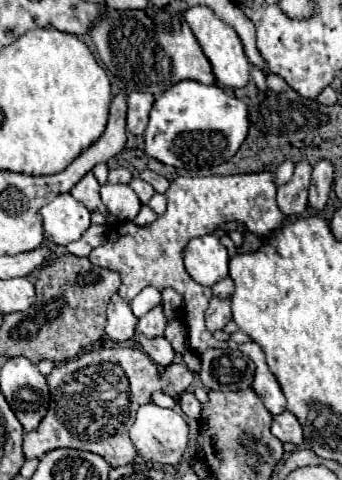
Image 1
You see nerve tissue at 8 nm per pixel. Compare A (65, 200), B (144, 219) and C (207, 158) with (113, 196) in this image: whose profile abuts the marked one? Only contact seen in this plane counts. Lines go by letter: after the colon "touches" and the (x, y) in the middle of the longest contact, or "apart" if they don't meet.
A: apart
B: touches (137, 214)
C: apart

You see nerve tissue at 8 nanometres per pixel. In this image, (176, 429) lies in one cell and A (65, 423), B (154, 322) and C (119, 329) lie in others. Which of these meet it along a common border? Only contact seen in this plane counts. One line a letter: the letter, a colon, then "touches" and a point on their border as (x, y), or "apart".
A: touches (132, 425)
B: apart
C: apart

